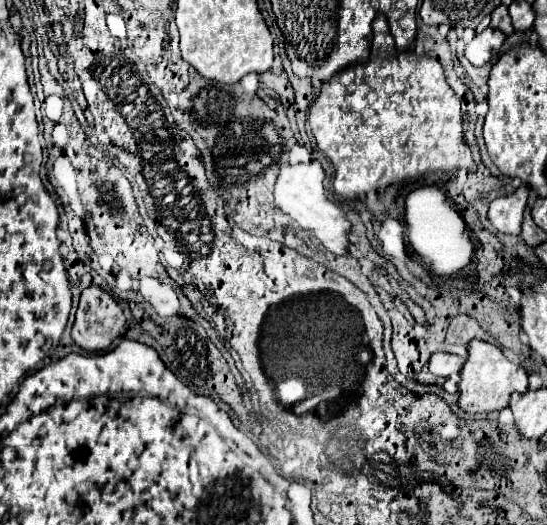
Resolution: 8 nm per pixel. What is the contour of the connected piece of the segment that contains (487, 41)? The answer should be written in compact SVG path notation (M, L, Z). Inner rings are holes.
M487 27L485 31L477 33L475 39L465 47L465 57L475 67L481 67L481 65L485 65L487 61L491 61L497 55L503 41L505 41L505 35L499 29Z

